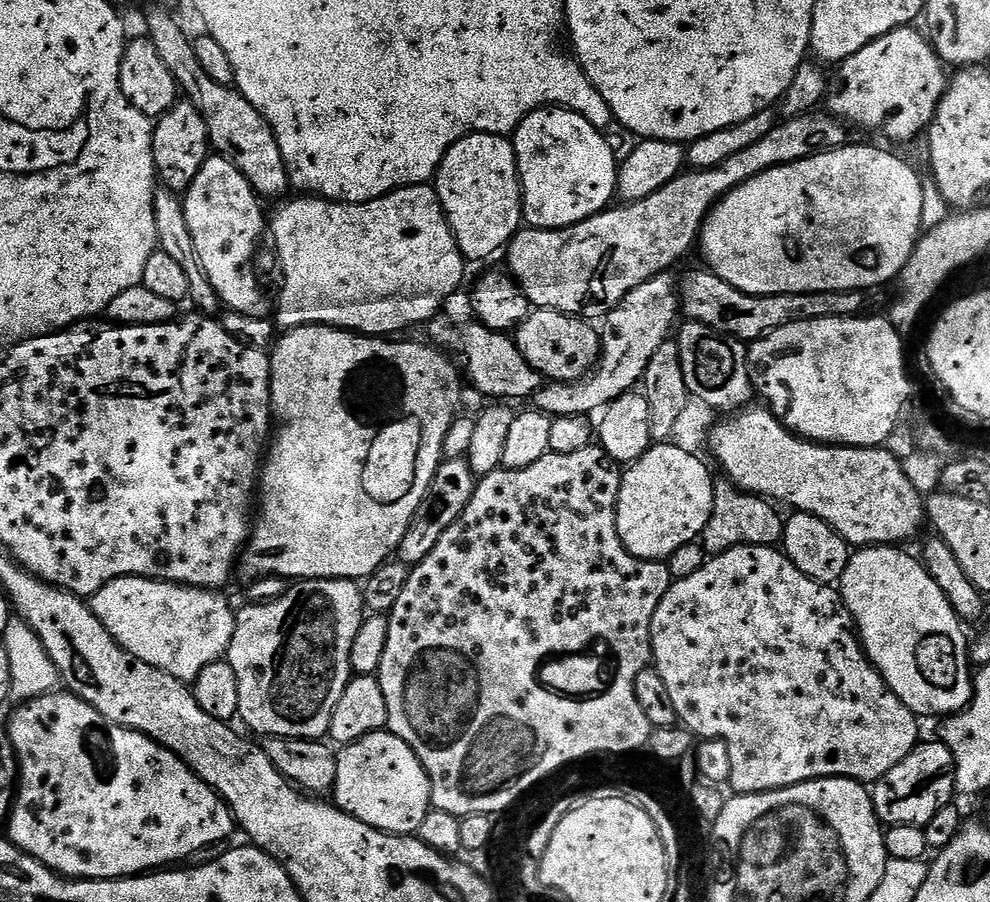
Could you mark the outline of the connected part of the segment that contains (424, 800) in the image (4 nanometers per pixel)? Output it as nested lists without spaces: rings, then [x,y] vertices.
[[[375,732],[339,749],[334,803],[343,812],[349,812],[380,832],[411,836],[419,833],[431,802],[432,783],[428,781],[422,762],[393,732]]]

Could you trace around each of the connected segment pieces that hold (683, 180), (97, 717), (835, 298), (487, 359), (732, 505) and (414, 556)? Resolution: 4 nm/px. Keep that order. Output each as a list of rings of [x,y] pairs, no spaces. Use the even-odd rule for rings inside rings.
[[[813,110],[807,116],[781,119],[776,127],[770,130],[770,134],[754,142],[754,146],[746,146],[746,150],[730,154],[726,162],[713,168],[685,171],[646,198],[621,203],[621,208],[609,207],[596,216],[578,222],[573,228],[525,227],[512,237],[512,243],[506,249],[509,268],[507,271],[524,291],[533,309],[549,308],[567,316],[581,317],[589,322],[599,321],[607,316],[611,308],[617,308],[630,290],[642,286],[655,276],[667,273],[671,264],[678,263],[691,250],[708,211],[723,196],[725,199],[735,188],[766,170],[805,160],[818,152],[832,152],[835,148],[844,147],[850,140],[847,131],[849,132],[849,129],[841,121],[824,110]]]
[[[53,690],[27,703],[21,703],[16,710],[12,721],[7,721],[6,724],[18,761],[18,787],[15,789],[10,815],[6,821],[6,835],[23,852],[45,864],[57,876],[78,880],[118,880],[148,874],[153,870],[175,865],[172,864],[175,860],[184,860],[211,844],[220,844],[231,834],[232,828],[234,832],[231,808],[185,760],[179,760],[169,748],[163,748],[157,740],[151,740],[146,734],[110,723],[103,714],[94,710],[94,706],[90,706],[79,696],[74,696],[67,690]]]
[[[692,272],[685,280],[678,284],[678,300],[682,305],[682,312],[688,315],[689,321],[710,326],[710,330],[718,330],[718,334],[733,336],[745,342],[762,339],[766,333],[778,330],[782,326],[790,326],[794,322],[806,322],[814,318],[834,318],[835,316],[855,316],[861,311],[865,293],[859,292],[807,292],[806,294],[774,294],[773,296],[755,296],[746,294],[730,282],[718,278],[715,272]]]
[[[433,318],[428,321],[426,331],[428,331],[429,337],[427,336],[427,339],[441,350],[447,350],[449,353],[460,352],[461,358],[468,363],[468,372],[466,368],[467,383],[476,387],[483,396],[486,398],[495,398],[500,402],[513,402],[512,400],[527,401],[542,387],[540,373],[533,370],[530,362],[526,362],[526,358],[522,358],[522,354],[516,349],[516,341],[511,335],[490,330],[485,324],[479,322],[473,323],[472,333],[463,332],[462,329],[455,328],[450,321],[440,319]]]
[[[727,478],[717,479],[714,485],[714,506],[702,537],[705,553],[719,554],[743,544],[776,546],[781,543],[785,517],[779,516],[765,497],[743,492]]]
[[[467,459],[444,460],[441,463],[426,490],[426,498],[422,498],[400,543],[398,557],[400,556],[402,563],[408,564],[407,566],[415,566],[424,561],[426,554],[430,554],[430,550],[434,550],[434,546],[438,546],[438,538],[442,538],[444,531],[458,519],[462,510],[466,510],[477,483],[478,477],[470,470]]]

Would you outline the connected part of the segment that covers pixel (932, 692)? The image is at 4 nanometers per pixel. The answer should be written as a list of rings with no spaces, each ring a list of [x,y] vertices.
[[[864,546],[848,557],[844,576],[840,579],[838,591],[844,607],[852,615],[854,631],[860,647],[867,654],[886,686],[917,717],[940,716],[947,718],[963,712],[972,703],[974,676],[970,669],[970,644],[964,641],[960,629],[961,617],[950,606],[946,594],[930,578],[923,563],[896,546]]]

